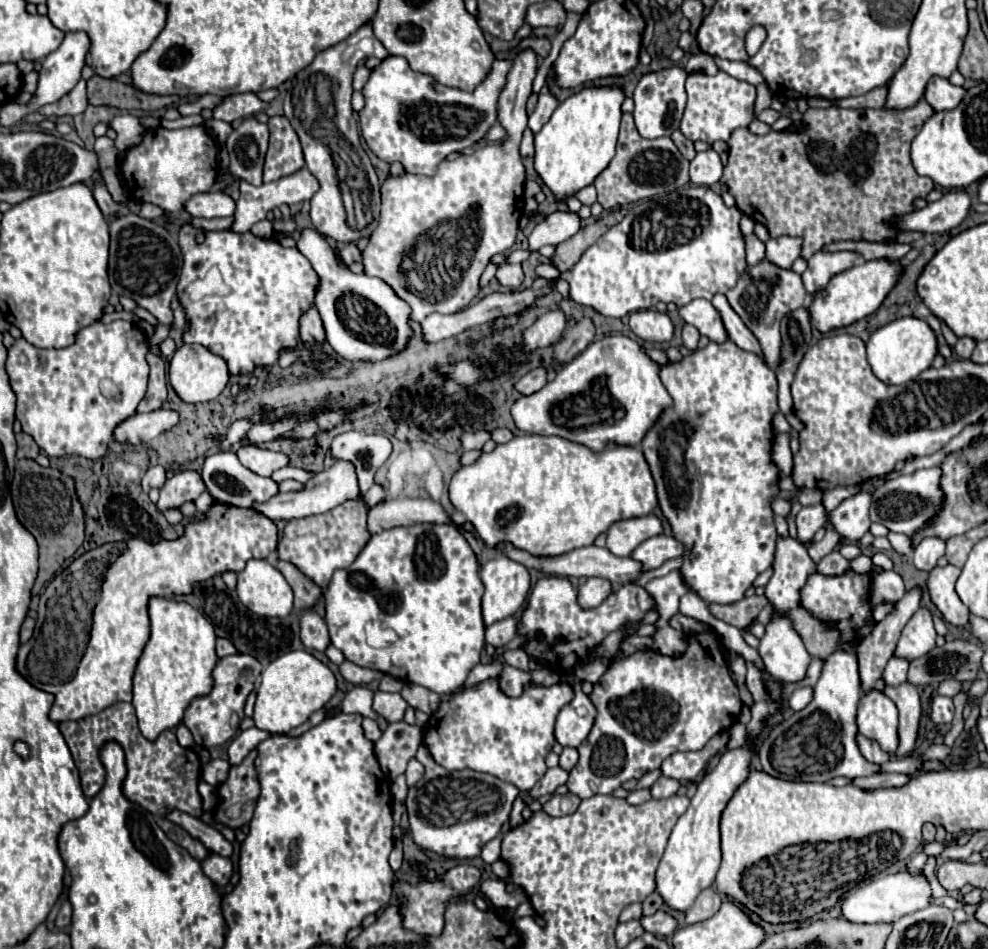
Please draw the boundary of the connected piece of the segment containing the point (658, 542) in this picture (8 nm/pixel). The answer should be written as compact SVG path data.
M656 535L646 539L644 543L640 543L634 551L632 551L632 559L644 563L644 567L650 569L658 569L662 567L668 559L680 557L684 553L684 545L672 537L672 535Z

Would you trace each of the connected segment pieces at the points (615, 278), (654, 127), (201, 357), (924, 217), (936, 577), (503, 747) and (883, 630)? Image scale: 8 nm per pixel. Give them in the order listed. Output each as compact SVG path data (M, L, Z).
M682 187L680 191L668 193L660 199L642 201L634 205L628 215L608 229L572 267L568 299L592 307L608 317L624 317L634 311L650 309L658 301L676 303L678 307L704 297L712 299L716 293L726 293L736 285L736 279L748 265L744 253L744 239L738 227L742 213L732 207L728 209L718 193L708 187Z
M668 67L668 69L660 69L660 71L652 71L646 73L636 89L634 89L634 121L636 121L636 129L640 131L642 137L646 139L656 139L656 137L664 137L664 135L672 135L672 131L676 131L680 127L680 119L684 113L684 105L686 105L686 77L688 73L684 71L684 67Z
M182 345L180 349L176 349L174 357L170 359L168 379L182 401L204 403L204 401L216 399L224 391L224 387L228 385L228 379L230 379L230 371L228 371L228 363L220 355L214 355L212 351L208 351L206 347Z
M958 189L948 191L936 203L928 203L924 209L896 219L902 231L924 231L924 233L944 233L958 227L970 213L972 195Z
M946 565L942 569L932 569L926 579L926 589L930 593L932 603L942 613L942 619L950 625L962 627L970 621L970 609L960 601L954 591L954 583L960 575L960 569L954 565Z
M488 679L474 689L458 689L454 699L442 703L438 713L434 713L426 725L426 747L434 761L444 769L472 769L490 773L506 783L516 785L520 791L530 791L534 783L546 773L544 757L552 751L554 745L554 721L560 709L572 701L572 687L566 683L552 685L552 687L530 687L524 689L522 697L510 699L498 689L498 679Z
M912 589L904 595L902 601L896 603L894 611L880 623L874 625L872 633L860 641L856 655L860 665L860 681L862 691L870 691L874 683L882 677L888 659L894 655L896 643L908 619L920 605L920 591Z

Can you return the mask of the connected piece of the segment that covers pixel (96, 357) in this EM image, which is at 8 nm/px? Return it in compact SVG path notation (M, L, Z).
M112 321L112 323L94 323L90 327L86 327L84 331L80 331L80 335L76 337L76 343L64 349L36 349L32 347L28 341L24 341L22 337L16 339L16 343L8 349L8 361L6 361L6 373L10 377L10 387L16 395L16 419L22 423L22 429L26 433L32 435L32 439L38 443L40 449L44 449L48 455L52 457L64 457L64 455L80 455L86 457L90 461L98 461L108 453L108 443L112 441L112 433L114 429L128 417L132 417L138 409L138 403L144 399L146 395L146 385L148 385L148 355L150 347L148 347L148 339L146 335L140 331L138 325L130 323L130 321Z

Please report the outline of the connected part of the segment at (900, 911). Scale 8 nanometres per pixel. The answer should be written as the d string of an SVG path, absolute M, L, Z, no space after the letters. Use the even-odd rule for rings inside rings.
M908 871L892 873L878 879L870 879L860 883L852 891L848 891L840 901L840 913L844 919L852 923L878 923L878 921L896 921L908 913L924 909L930 905L932 891L924 877L914 877Z

